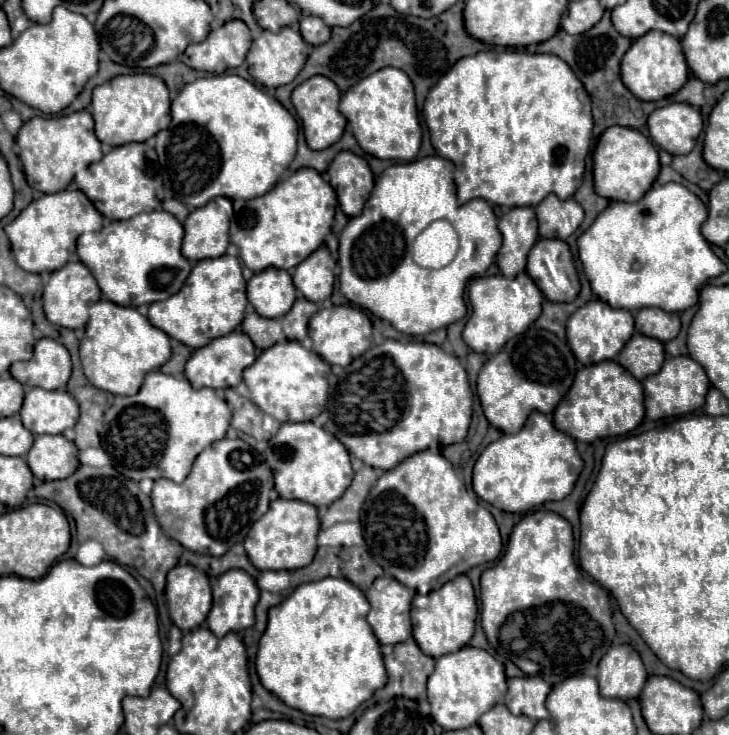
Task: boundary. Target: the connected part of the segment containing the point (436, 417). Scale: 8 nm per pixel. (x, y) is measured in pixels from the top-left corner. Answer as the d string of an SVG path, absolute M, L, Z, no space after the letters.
M385 340L381 346L369 348L363 356L355 358L347 368L341 368L341 376L333 378L331 396L327 402L327 432L331 432L351 456L363 460L367 466L391 470L399 460L429 450L443 448L455 442L463 442L471 424L473 394L469 388L467 372L457 356L445 354L435 344L425 342L397 342Z

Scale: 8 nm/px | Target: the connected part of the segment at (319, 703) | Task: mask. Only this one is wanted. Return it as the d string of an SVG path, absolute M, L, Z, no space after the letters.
M323 578L299 584L281 604L269 608L269 624L259 640L255 668L263 688L273 692L281 702L305 714L325 718L347 718L359 704L369 700L375 690L387 684L387 672L371 626L367 624L369 602L365 594L345 578Z

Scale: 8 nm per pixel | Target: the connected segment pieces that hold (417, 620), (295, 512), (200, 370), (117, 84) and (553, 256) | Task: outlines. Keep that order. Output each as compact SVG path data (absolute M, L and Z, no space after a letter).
M457 576L443 584L439 590L429 592L427 596L415 596L411 608L411 622L413 622L413 638L423 650L423 654L431 658L439 658L447 652L457 652L459 648L467 646L477 620L477 602L471 580L467 576Z
M277 498L269 510L251 526L251 532L243 540L245 552L257 570L297 570L311 564L317 552L319 518L317 508L303 504L301 500Z
M231 332L227 336L211 340L207 346L195 350L185 366L185 376L193 388L235 388L241 378L243 370L255 362L255 346L251 338L243 332Z
M131 74L117 76L93 90L93 120L95 120L95 136L109 144L121 146L129 142L145 142L155 136L171 122L169 116L169 90L159 76L151 74Z
M537 240L527 258L527 274L551 302L573 302L581 288L571 250L563 240Z

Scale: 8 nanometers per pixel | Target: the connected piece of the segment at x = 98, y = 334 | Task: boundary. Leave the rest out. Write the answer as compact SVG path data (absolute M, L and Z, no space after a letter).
M99 300L89 308L89 324L81 340L81 364L87 380L111 394L133 396L139 392L147 372L161 368L171 358L169 336L155 328L137 308Z

